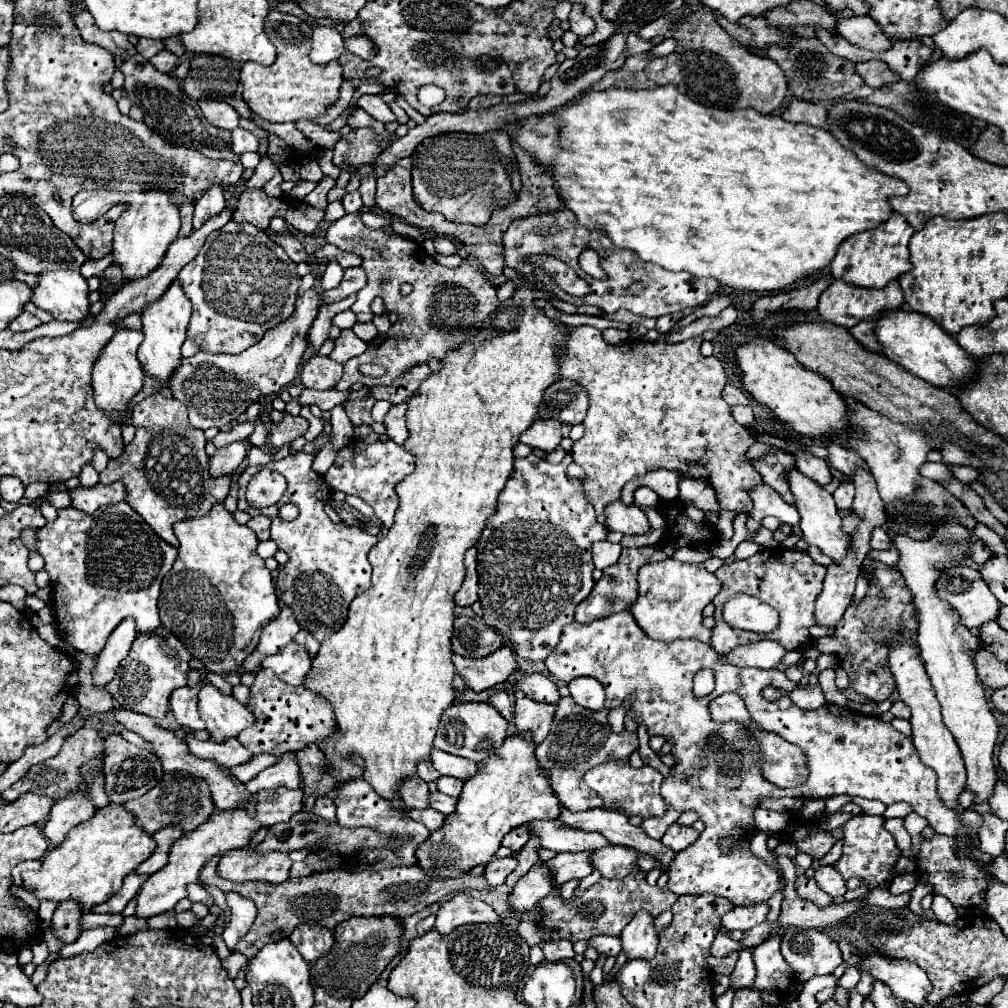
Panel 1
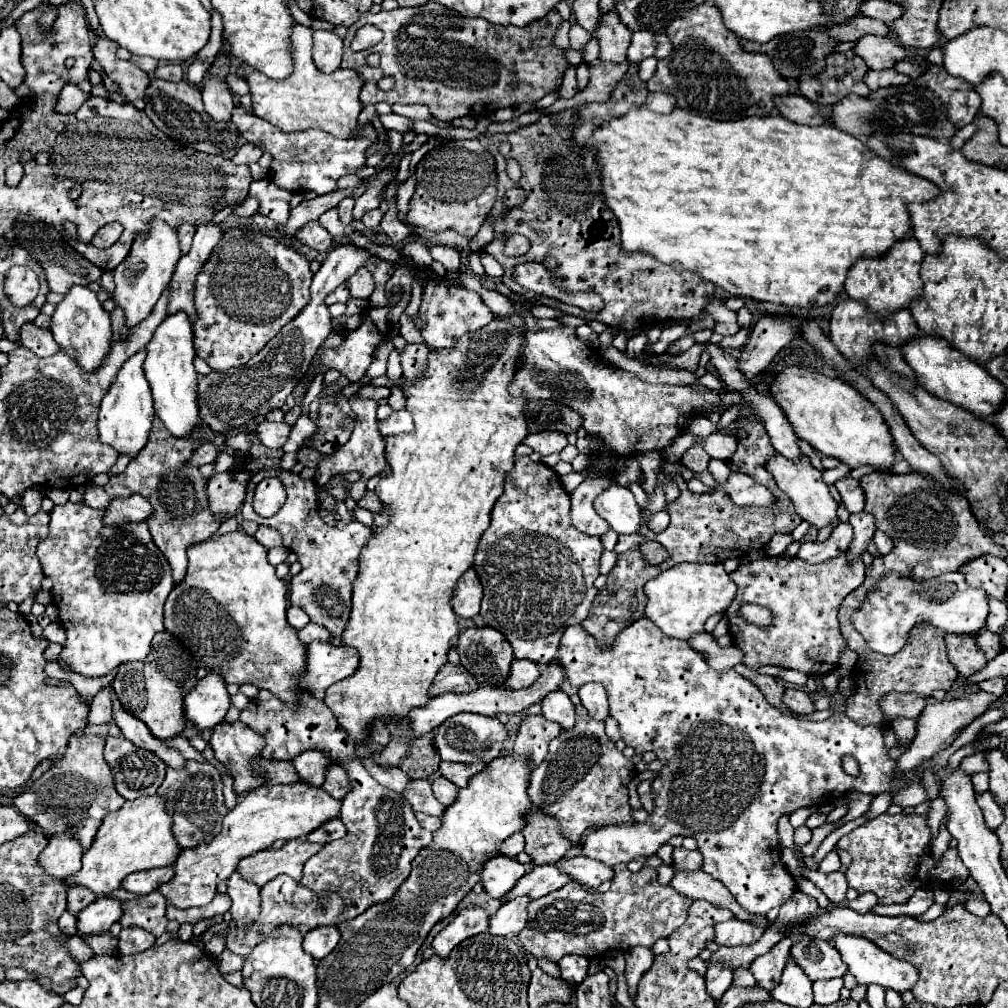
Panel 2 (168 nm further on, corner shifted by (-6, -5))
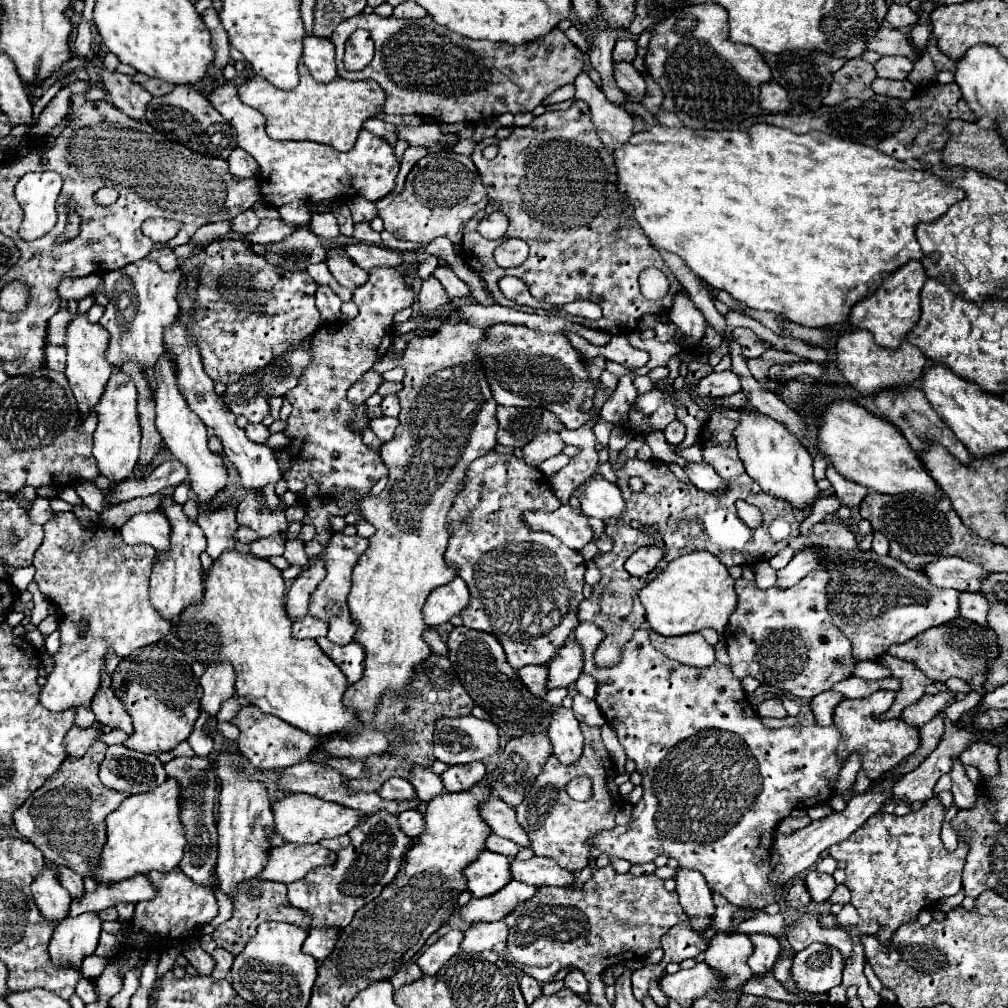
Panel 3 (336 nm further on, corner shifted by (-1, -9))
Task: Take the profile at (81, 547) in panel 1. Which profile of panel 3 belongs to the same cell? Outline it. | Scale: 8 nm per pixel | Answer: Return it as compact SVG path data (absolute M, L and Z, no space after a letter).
M70 511L54 513L54 517L44 523L44 541L34 553L34 581L58 609L62 633L60 651L54 655L54 669L46 677L46 685L40 693L40 703L46 709L64 711L68 707L90 705L94 693L100 687L108 651L114 651L118 657L128 657L132 651L160 641L172 631L172 623L168 619L162 619L162 615L158 615L158 611L150 607L150 571L154 557L154 549L146 545L126 545L118 529L108 529L102 525L80 525L76 515Z

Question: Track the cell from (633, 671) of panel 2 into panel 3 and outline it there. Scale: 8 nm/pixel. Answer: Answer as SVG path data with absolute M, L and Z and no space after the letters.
M580 623L574 631L574 641L580 643L584 653L582 675L592 675L596 679L596 703L606 721L614 727L628 759L636 761L636 769L642 773L644 795L640 803L634 805L634 817L626 827L614 827L592 835L586 841L588 847L630 863L650 863L658 855L674 857L680 861L680 867L698 869L708 887L722 893L736 907L758 911L780 903L786 887L770 883L774 867L768 849L772 849L776 825L788 817L792 809L826 803L834 795L844 763L838 759L838 747L842 743L838 727L768 729L748 703L740 679L734 677L730 667L718 661L704 669L674 663L652 647L648 627L634 631L634 637L622 649L618 665L596 669L592 655L602 637L602 631L594 623Z

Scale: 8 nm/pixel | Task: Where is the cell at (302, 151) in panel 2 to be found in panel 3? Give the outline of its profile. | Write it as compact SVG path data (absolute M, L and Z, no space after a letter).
M232 83L216 87L210 95L210 103L220 115L224 115L236 129L238 147L248 151L260 165L260 193L274 207L282 207L292 201L320 203L324 199L334 201L350 195L364 195L368 201L378 201L394 189L394 179L398 175L400 163L394 157L394 149L372 135L366 129L360 129L354 147L346 153L336 151L330 145L314 141L274 141L264 131L264 117L244 105L238 97L238 89Z

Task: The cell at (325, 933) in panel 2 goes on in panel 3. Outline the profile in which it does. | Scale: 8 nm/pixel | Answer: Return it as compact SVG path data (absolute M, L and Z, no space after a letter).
M320 927L320 929L310 929L304 945L302 945L302 951L312 955L316 961L324 961L334 945L336 945L336 939L338 939L338 929L336 927Z

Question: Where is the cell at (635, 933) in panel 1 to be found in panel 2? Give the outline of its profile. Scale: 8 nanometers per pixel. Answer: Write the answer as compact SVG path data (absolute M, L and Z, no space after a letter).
M633 947L629 949L629 953L625 953L627 959L627 967L625 967L625 981L627 981L627 991L629 997L633 999L637 993L637 985L639 979L643 977L643 973L651 967L653 963L653 951L649 947Z

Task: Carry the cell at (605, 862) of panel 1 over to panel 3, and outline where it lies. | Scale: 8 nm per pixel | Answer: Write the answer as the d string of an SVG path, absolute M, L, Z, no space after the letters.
M532 857L528 861L510 863L514 879L530 885L558 885L558 887L572 887L578 881L578 875L570 869L558 867L552 859L546 857Z

